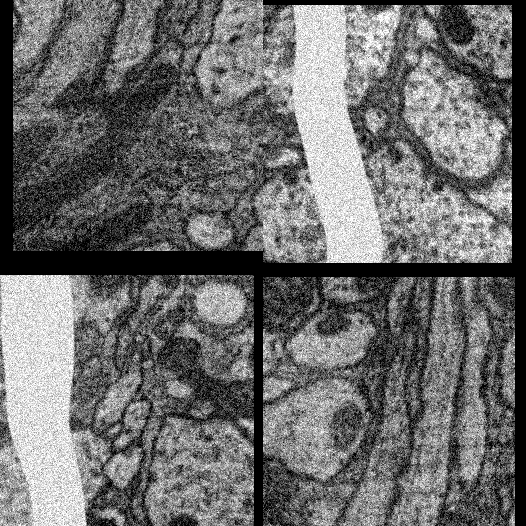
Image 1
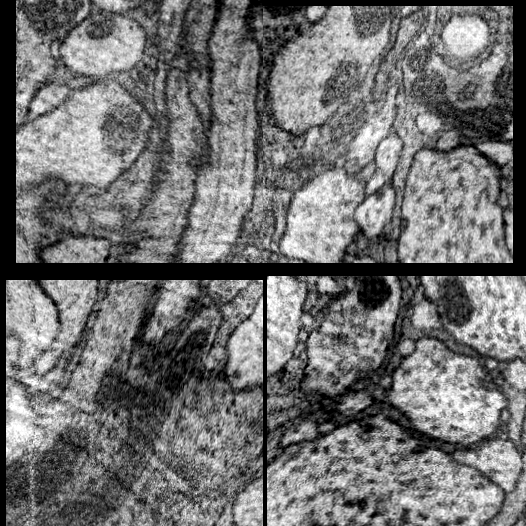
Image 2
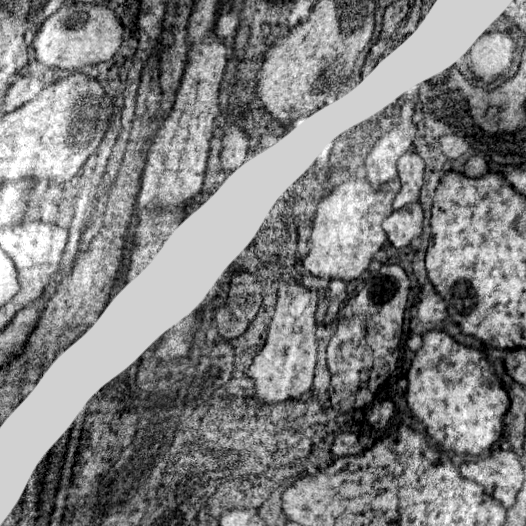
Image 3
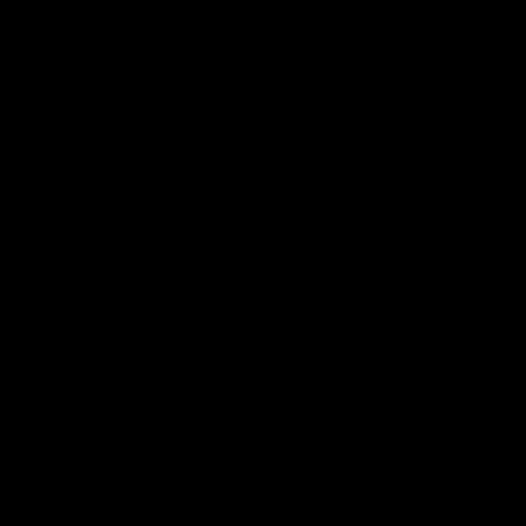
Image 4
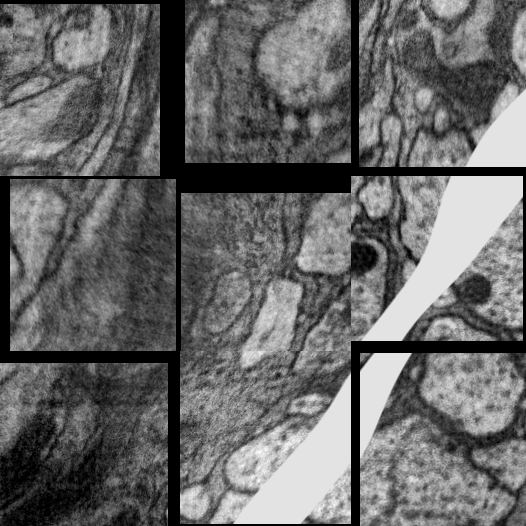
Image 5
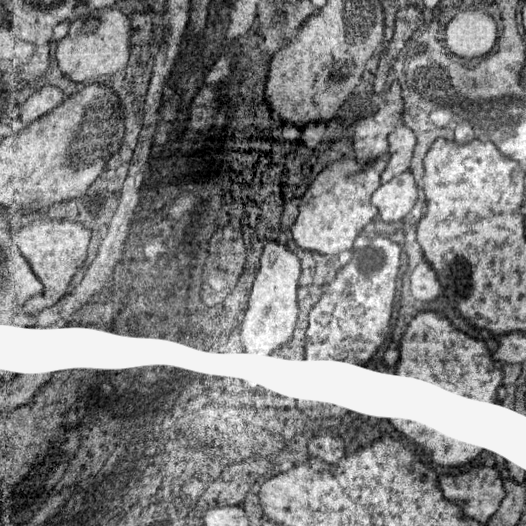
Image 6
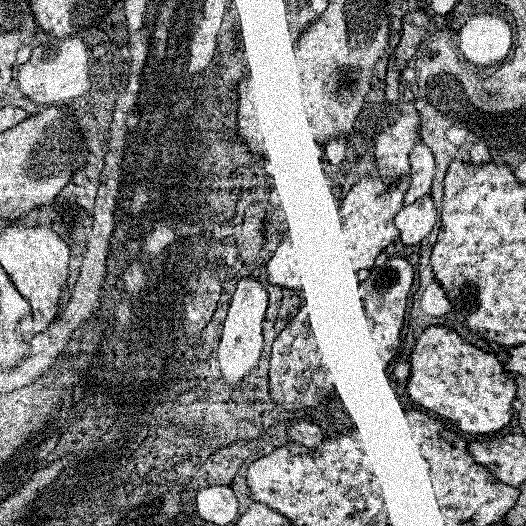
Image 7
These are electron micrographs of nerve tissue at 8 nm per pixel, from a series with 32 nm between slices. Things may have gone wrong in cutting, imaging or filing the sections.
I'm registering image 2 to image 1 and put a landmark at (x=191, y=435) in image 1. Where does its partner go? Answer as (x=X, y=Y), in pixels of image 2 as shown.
(x=439, y=169)

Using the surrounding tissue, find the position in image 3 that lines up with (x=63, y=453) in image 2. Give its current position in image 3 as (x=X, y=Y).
(x=63, y=455)

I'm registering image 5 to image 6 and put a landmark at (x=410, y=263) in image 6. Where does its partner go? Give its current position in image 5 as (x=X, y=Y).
(x=399, y=260)

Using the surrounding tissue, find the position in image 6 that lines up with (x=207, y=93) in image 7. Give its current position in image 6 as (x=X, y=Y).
(x=242, y=60)

